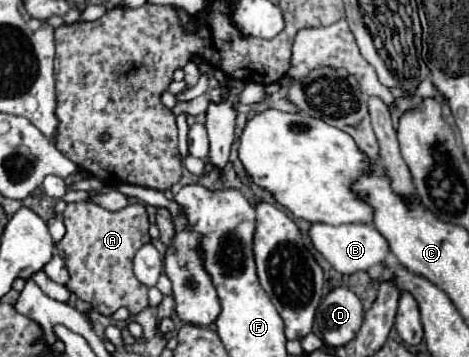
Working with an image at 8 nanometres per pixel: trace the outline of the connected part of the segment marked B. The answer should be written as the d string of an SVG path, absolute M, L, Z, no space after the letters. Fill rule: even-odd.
M313 223L311 225L311 241L315 249L339 271L339 273L355 273L367 271L373 265L383 265L389 255L387 239L375 229L375 225L367 223L351 223L351 225L325 225Z

